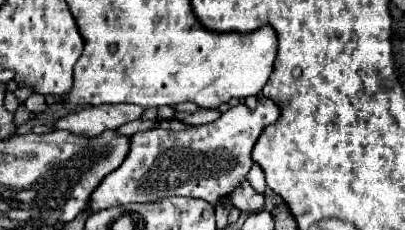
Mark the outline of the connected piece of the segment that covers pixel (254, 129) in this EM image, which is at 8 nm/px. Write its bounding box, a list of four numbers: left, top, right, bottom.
[89,96,281,212]

